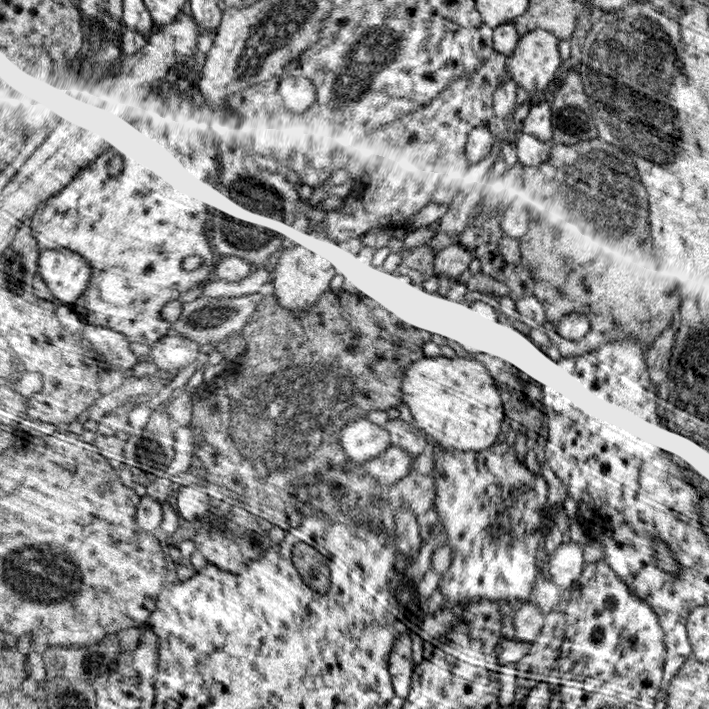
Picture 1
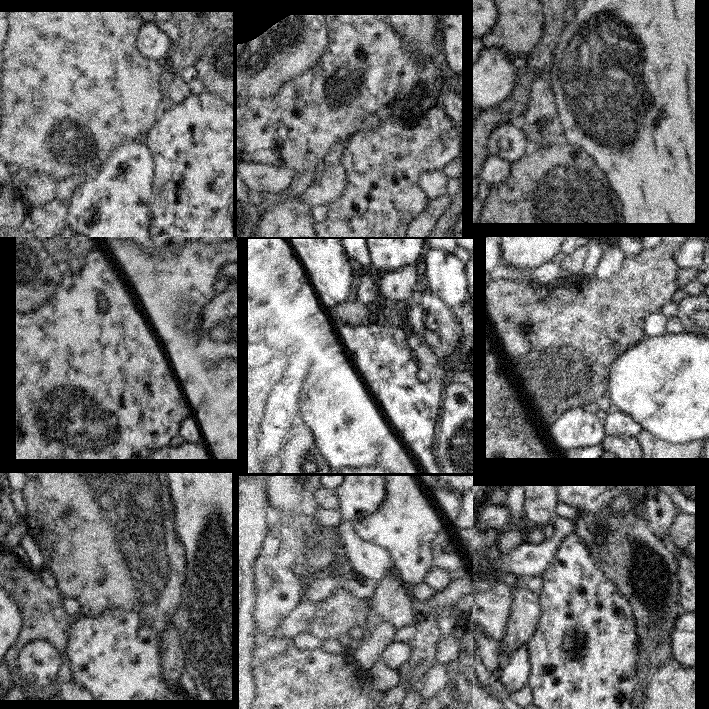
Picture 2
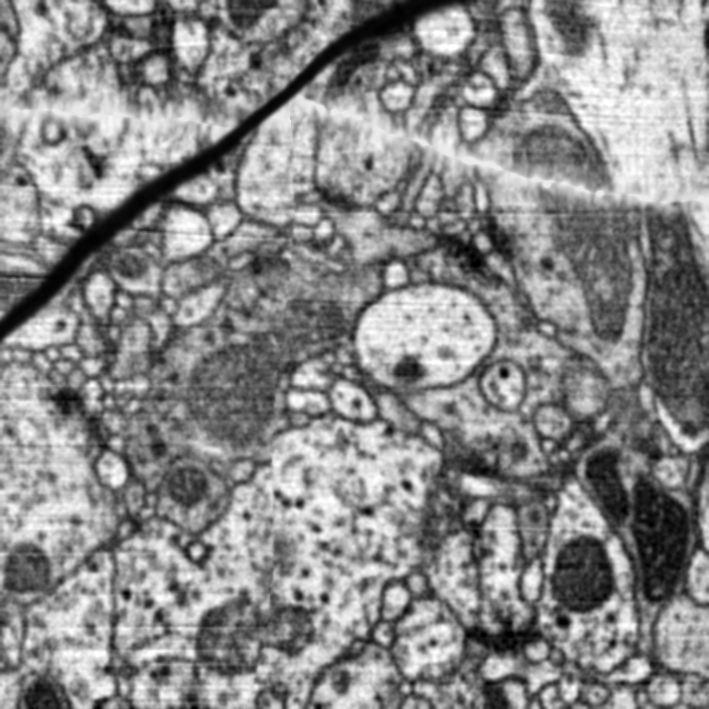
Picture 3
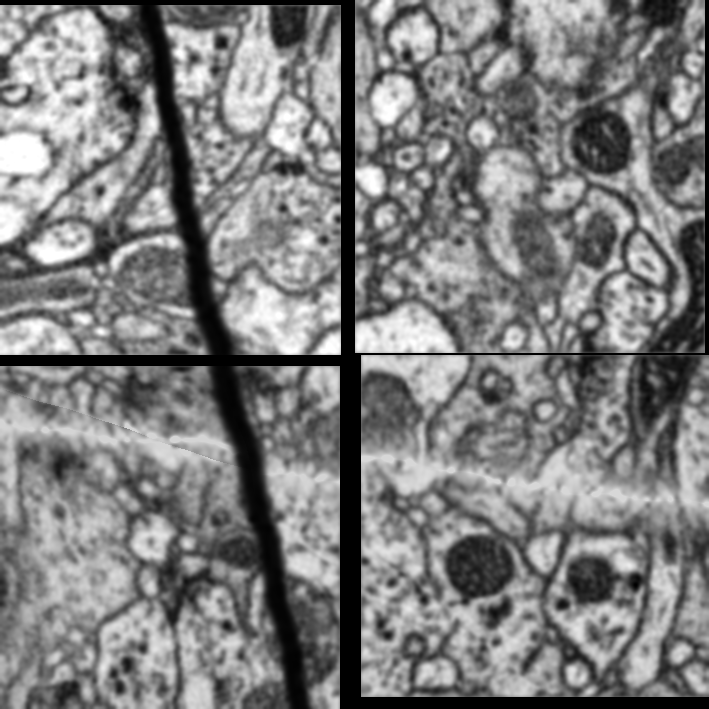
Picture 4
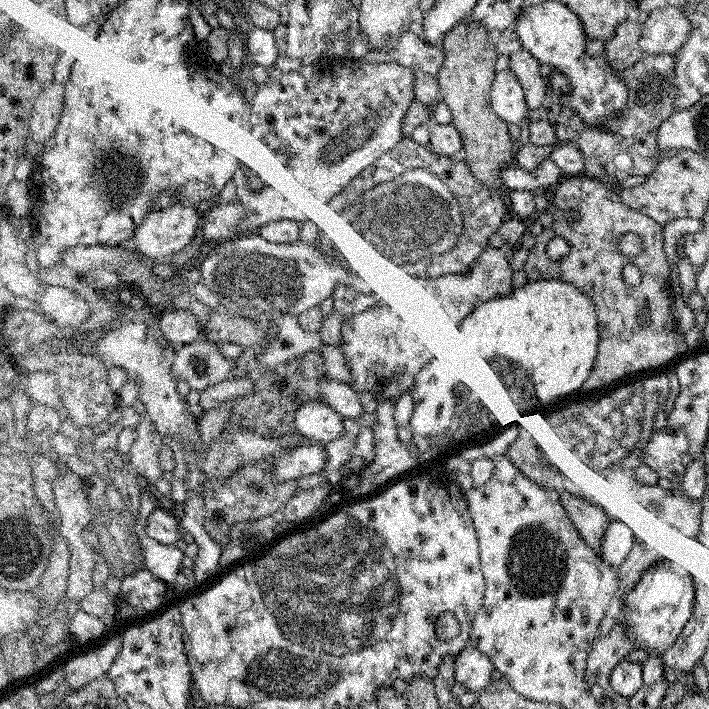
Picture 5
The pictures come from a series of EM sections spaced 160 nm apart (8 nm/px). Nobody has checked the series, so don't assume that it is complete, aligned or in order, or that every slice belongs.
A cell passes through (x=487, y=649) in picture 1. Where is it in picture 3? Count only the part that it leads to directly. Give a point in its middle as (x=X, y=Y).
(x=430, y=643)

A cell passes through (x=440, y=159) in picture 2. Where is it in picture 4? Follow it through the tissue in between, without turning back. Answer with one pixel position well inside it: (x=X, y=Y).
(x=319, y=219)

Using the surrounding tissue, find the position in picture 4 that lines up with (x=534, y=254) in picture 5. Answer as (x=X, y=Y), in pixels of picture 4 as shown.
(x=402, y=267)

